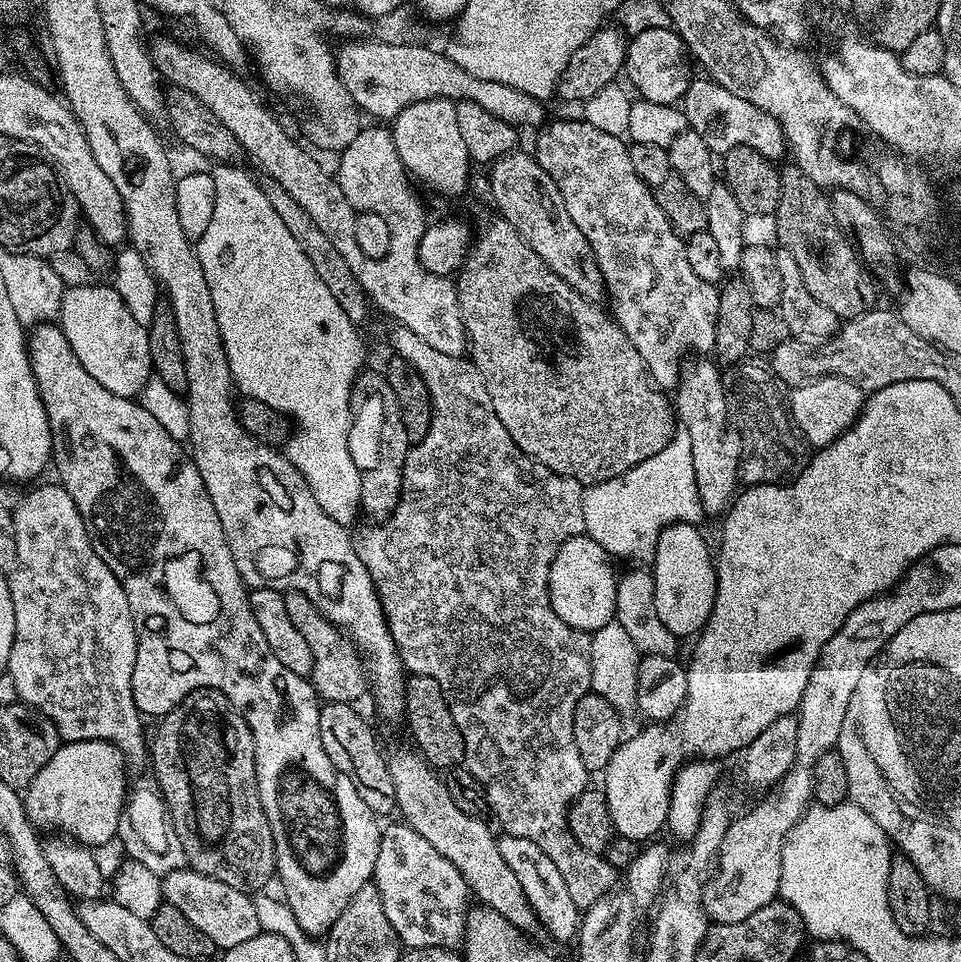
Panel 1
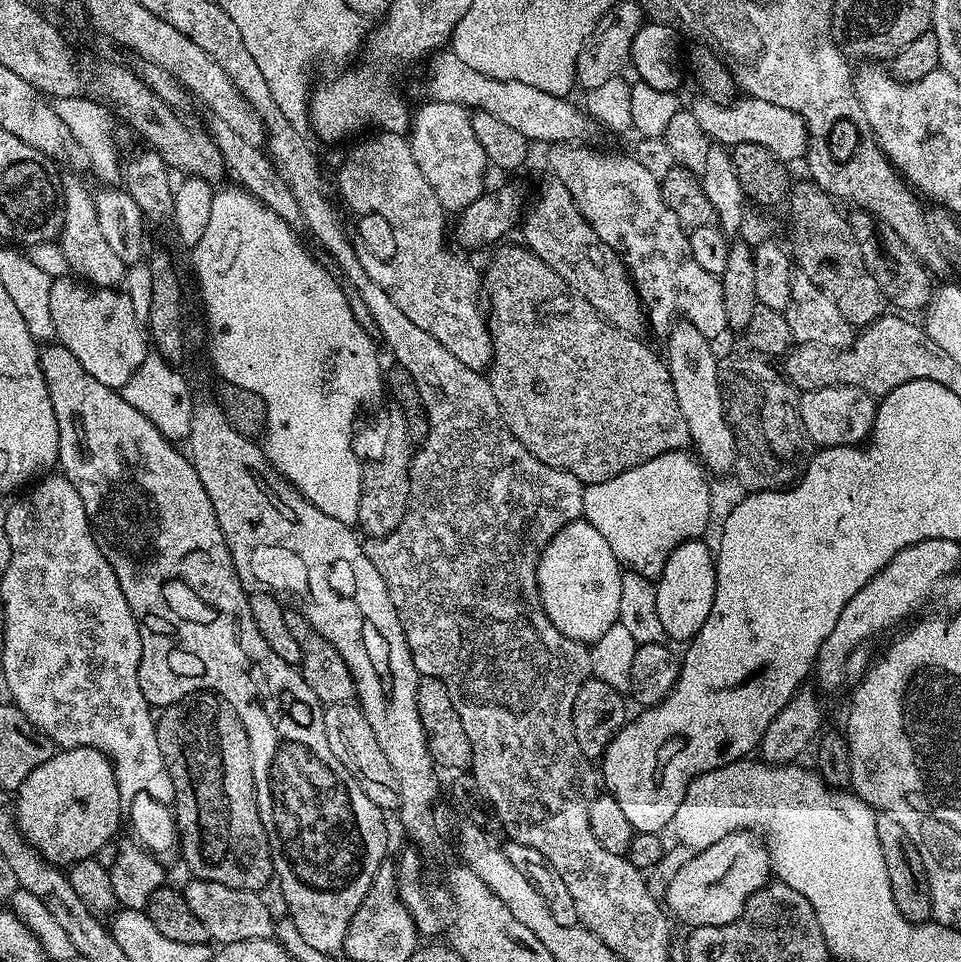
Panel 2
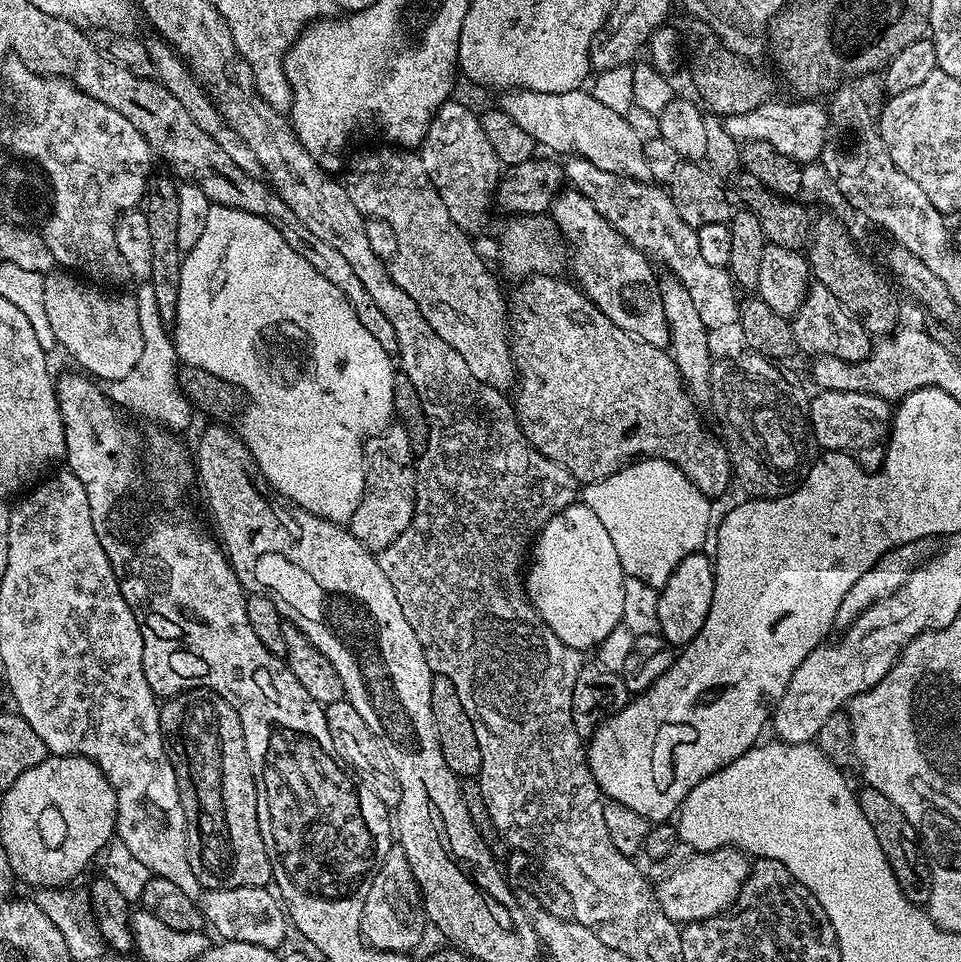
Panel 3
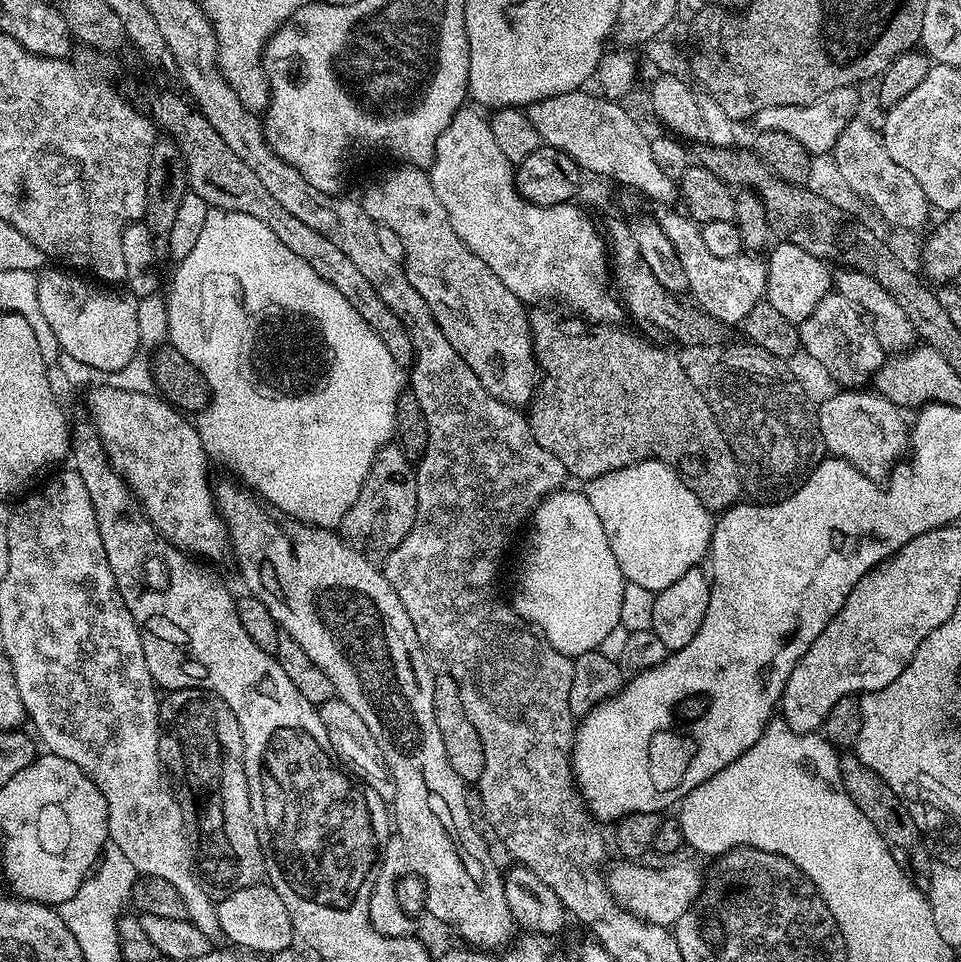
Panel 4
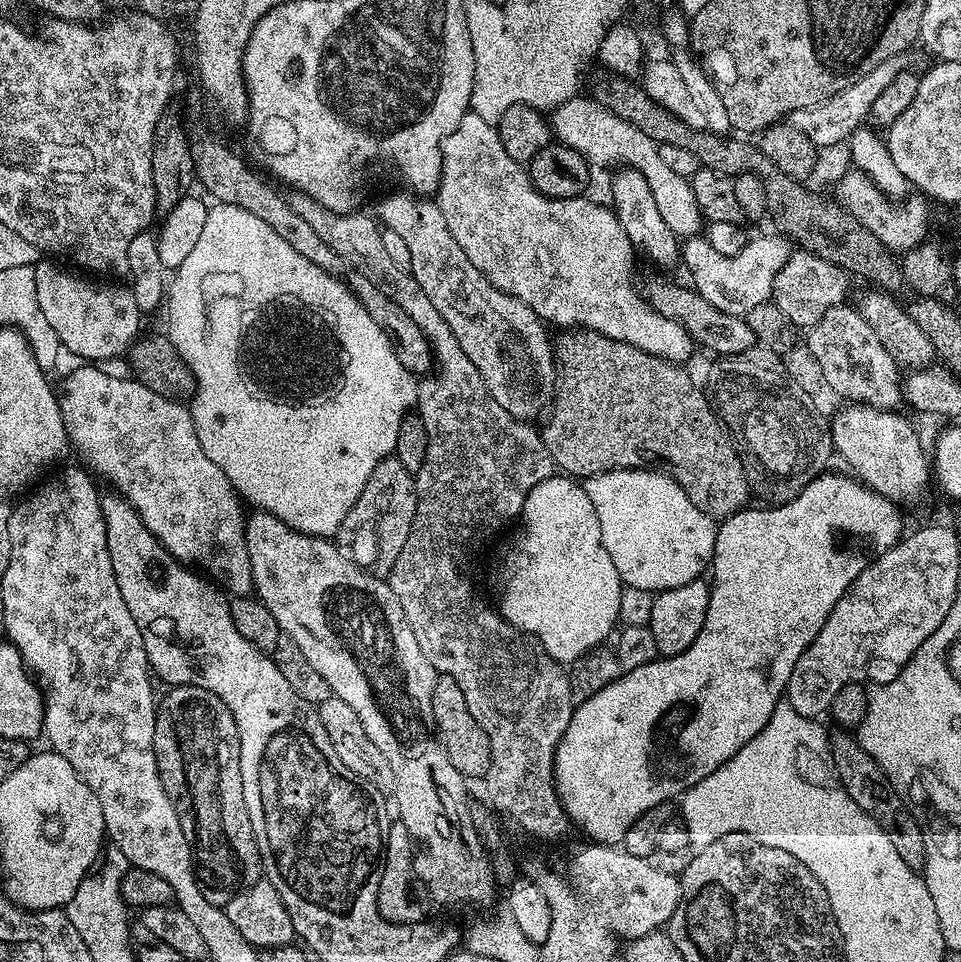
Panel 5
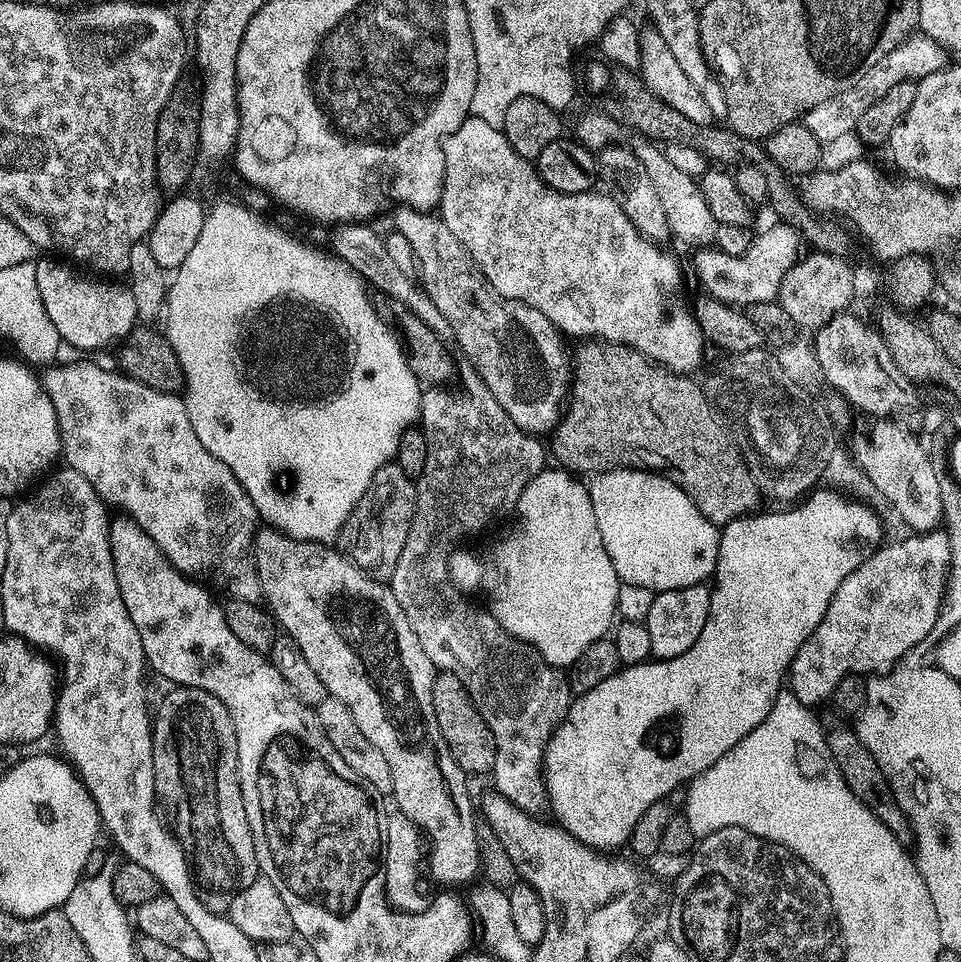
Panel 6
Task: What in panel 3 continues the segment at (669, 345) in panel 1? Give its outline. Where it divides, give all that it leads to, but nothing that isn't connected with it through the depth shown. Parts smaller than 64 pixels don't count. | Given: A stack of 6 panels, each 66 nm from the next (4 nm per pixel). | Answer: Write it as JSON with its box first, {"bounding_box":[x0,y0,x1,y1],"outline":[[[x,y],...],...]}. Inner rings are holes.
{"bounding_box":[562,156,741,330],"outline":[[[580,156],[565,159],[562,167],[567,183],[581,192],[590,202],[594,202],[594,210],[631,242],[639,252],[653,261],[664,260],[669,273],[677,276],[690,294],[698,310],[698,318],[702,318],[709,330],[728,328],[740,318],[741,301],[736,301],[738,289],[727,268],[710,266],[710,262],[702,259],[698,247],[698,234],[682,218],[668,197],[663,187],[646,180],[635,180],[630,176],[612,174],[610,170],[598,170],[594,162],[586,162]]]}

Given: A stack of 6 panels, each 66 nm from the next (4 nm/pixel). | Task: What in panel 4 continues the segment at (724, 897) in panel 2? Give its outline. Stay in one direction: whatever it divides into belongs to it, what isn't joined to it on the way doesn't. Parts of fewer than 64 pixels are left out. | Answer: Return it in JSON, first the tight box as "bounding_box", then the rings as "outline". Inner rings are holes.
{"bounding_box":[607,862,706,926],"outline":[[[620,862],[607,869],[608,889],[614,899],[629,912],[650,924],[674,926],[686,910],[690,910],[700,897],[706,876],[692,864],[672,864],[669,868],[647,868],[644,862]]]}

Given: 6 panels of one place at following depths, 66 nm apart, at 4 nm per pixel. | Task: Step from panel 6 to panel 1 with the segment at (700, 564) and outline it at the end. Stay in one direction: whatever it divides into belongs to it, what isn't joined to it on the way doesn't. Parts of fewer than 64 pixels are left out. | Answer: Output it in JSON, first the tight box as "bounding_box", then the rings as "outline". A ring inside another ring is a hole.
{"bounding_box":[582,426,704,562],"outline":[[[683,426],[677,427],[672,441],[658,450],[654,458],[646,458],[646,462],[606,482],[587,485],[582,498],[582,518],[587,536],[598,542],[609,557],[632,560],[628,562],[651,561],[662,530],[672,524],[699,525],[700,516],[704,515],[698,498],[698,482],[694,478],[690,434],[686,434]]]}

